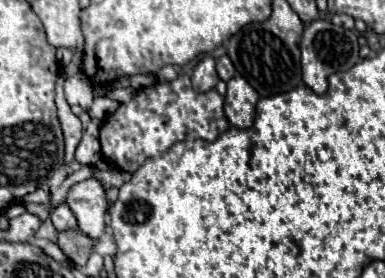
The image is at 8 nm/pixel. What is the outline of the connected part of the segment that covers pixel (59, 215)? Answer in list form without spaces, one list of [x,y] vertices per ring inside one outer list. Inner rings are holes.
[[[61,204],[57,206],[53,212],[51,212],[51,220],[55,224],[57,230],[65,230],[65,228],[77,228],[77,220],[73,216],[73,212],[69,210],[67,204]]]

